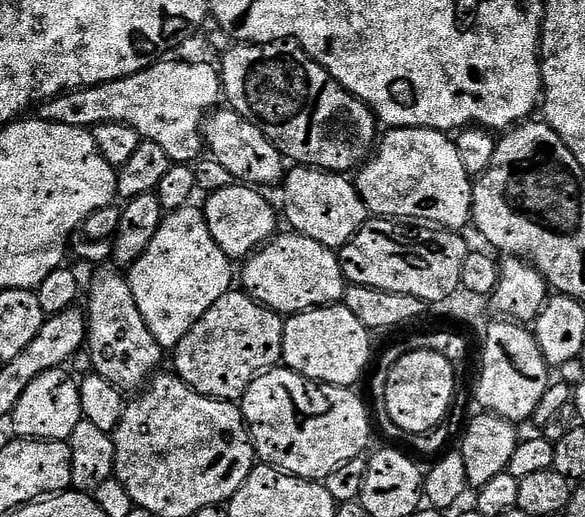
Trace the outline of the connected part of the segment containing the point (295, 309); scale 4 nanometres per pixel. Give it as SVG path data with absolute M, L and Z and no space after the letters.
M289 231L287 235L273 236L263 248L259 248L243 261L243 291L247 292L259 304L281 314L308 312L311 308L332 306L343 301L346 281L344 272L340 268L339 255L333 249L322 246L322 242L314 242L314 238L306 238L294 231Z

